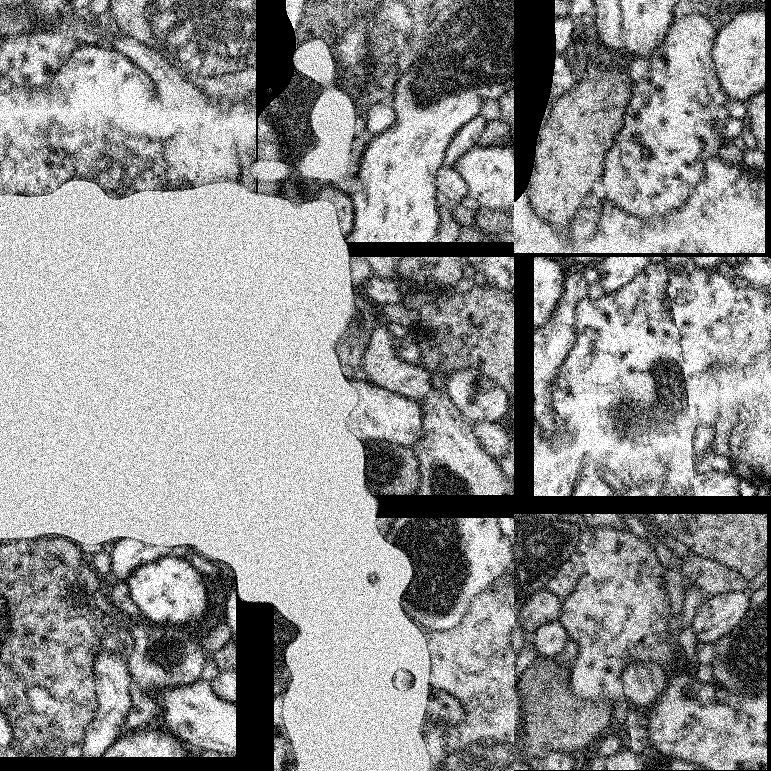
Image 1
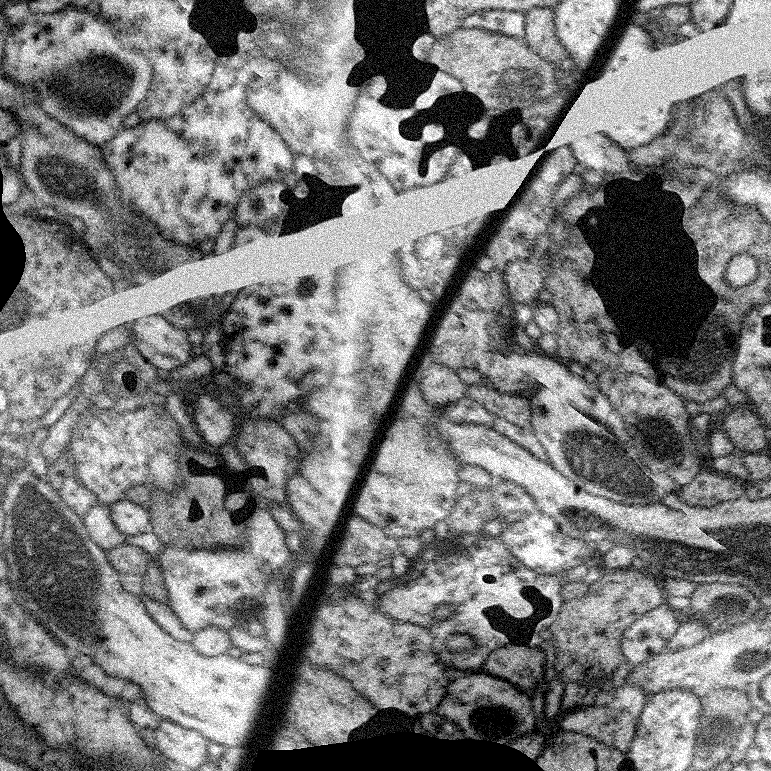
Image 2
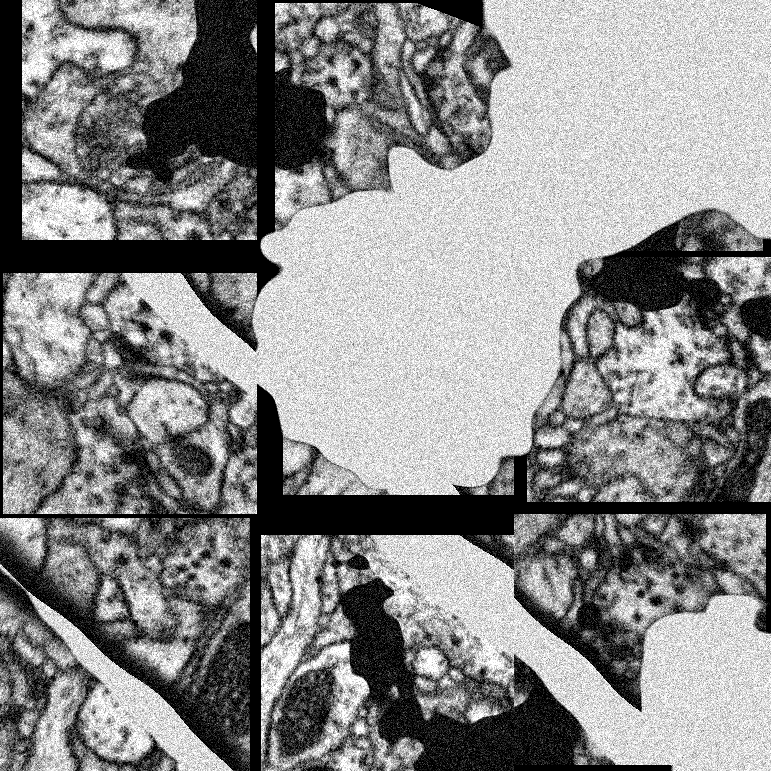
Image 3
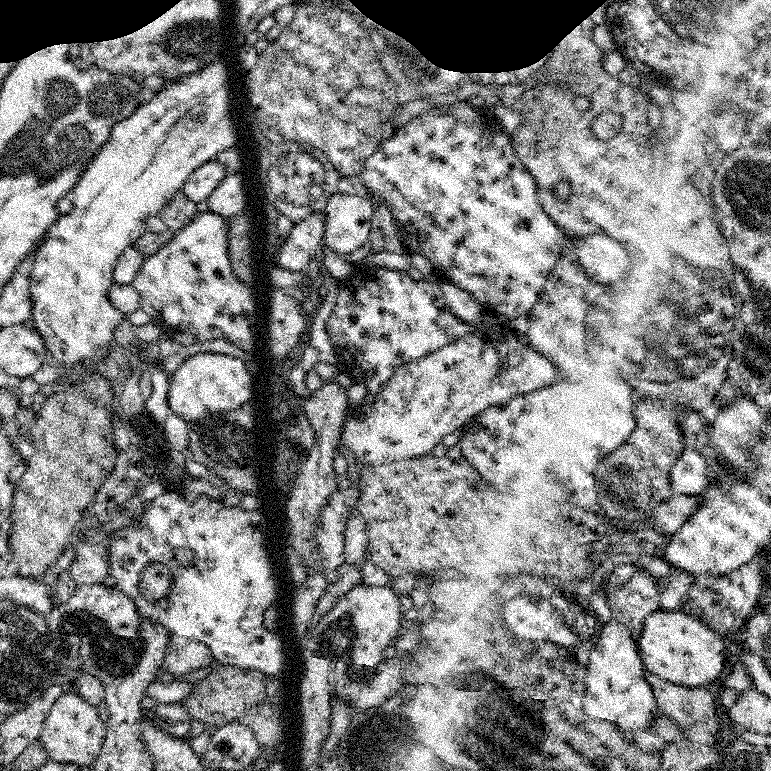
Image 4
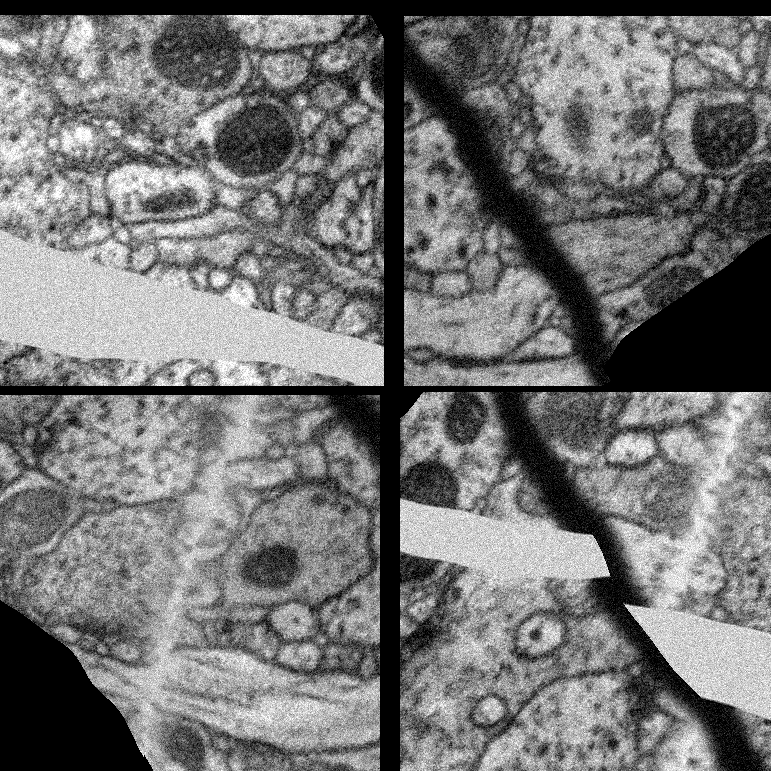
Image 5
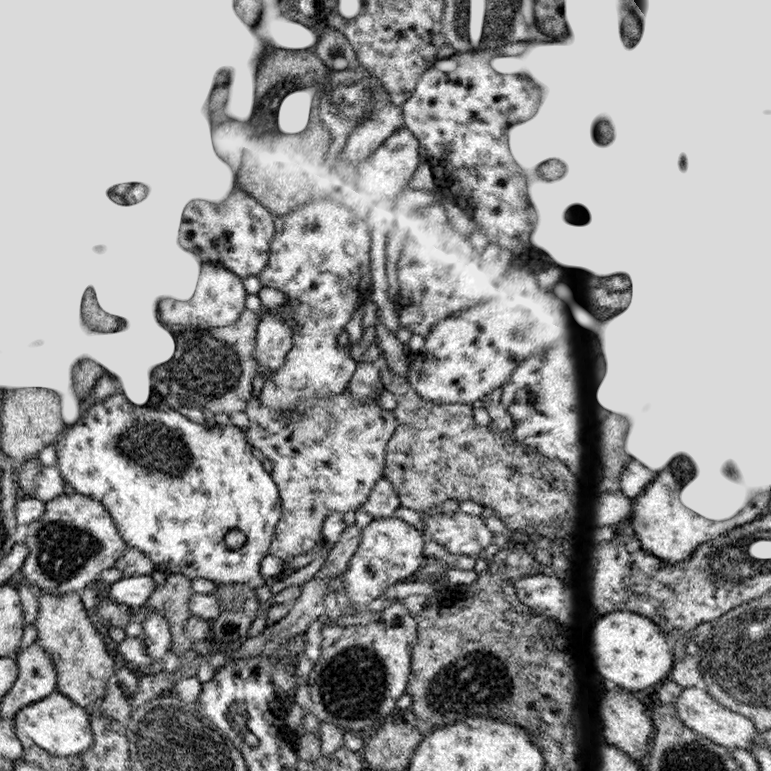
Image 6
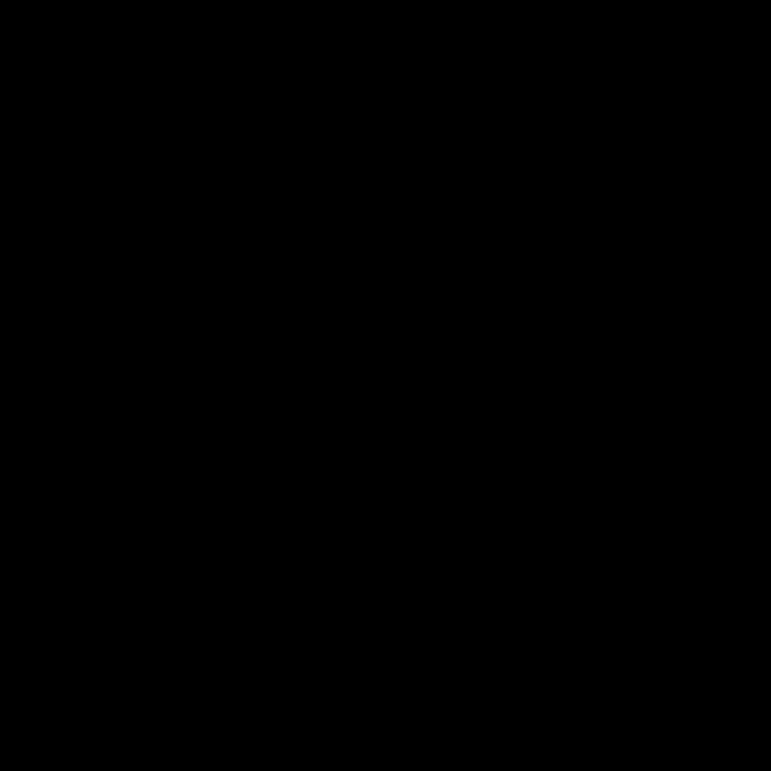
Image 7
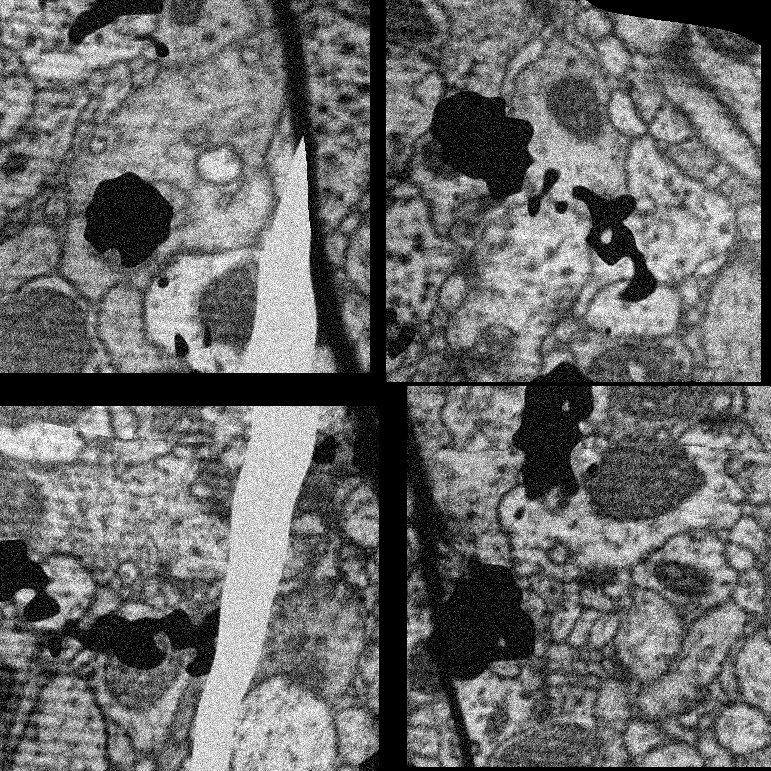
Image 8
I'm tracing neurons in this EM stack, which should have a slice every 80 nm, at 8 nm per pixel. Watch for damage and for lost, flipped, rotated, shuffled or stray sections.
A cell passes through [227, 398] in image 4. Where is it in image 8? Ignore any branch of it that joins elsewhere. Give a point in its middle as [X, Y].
[640, 309]

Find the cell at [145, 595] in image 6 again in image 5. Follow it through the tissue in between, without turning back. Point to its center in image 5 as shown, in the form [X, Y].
[720, 59]

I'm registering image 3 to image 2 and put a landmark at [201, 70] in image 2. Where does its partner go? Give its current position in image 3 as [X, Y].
[93, 14]

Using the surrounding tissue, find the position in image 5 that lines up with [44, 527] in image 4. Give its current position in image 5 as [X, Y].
[651, 239]

